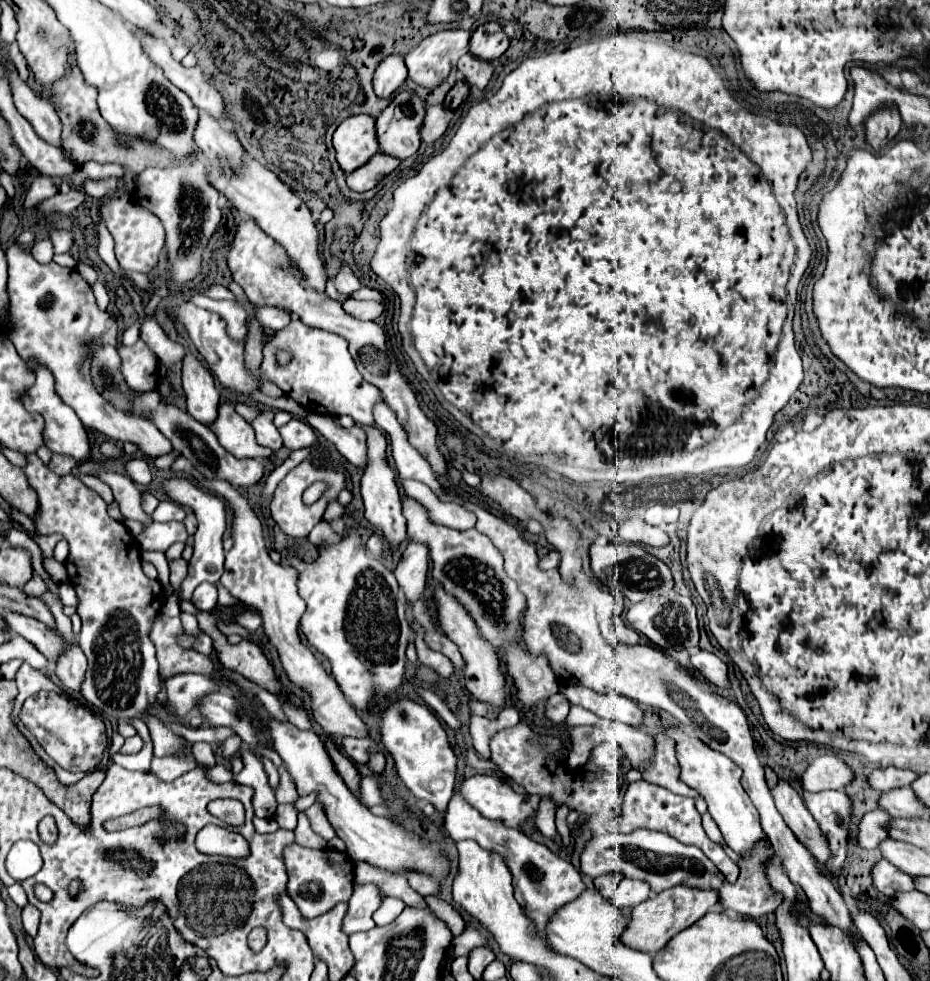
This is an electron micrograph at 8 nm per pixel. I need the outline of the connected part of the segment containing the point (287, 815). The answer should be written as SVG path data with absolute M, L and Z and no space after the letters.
M280 805L276 809L276 823L280 829L294 829L296 827L296 817L298 817L298 811L294 809L294 805Z

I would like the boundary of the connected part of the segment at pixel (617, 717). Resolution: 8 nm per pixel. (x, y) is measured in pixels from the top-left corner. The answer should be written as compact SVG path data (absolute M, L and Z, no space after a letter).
M568 685L568 687L560 687L560 691L568 697L568 701L592 711L594 715L602 717L602 719L614 719L614 721L622 721L628 723L632 727L640 727L642 719L644 719L644 711L640 709L640 705L634 699L628 699L620 693L608 693L608 695L600 695L588 687L582 685Z

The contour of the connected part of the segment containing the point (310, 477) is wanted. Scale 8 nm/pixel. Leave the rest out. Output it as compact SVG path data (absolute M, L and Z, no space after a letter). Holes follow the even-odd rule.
M314 451L314 455L310 455L310 457L304 459L298 467L294 467L294 469L280 481L280 485L276 487L274 497L272 497L272 503L270 503L270 511L272 511L272 519L280 525L280 529L282 529L286 535L298 537L298 539L308 537L308 533L312 531L312 527L322 521L322 515L324 515L324 511L326 511L326 505L328 505L332 499L336 499L338 493L346 487L346 475L340 473L340 471L332 471L332 469L328 467L328 463L330 463L330 457L328 457L326 451ZM314 481L326 481L326 483L328 483L328 493L326 493L320 501L316 501L312 507L308 507L308 505L304 505L304 501L302 501L302 493L304 493L304 489L308 489Z

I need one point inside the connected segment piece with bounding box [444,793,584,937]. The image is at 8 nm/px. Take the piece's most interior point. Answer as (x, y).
(543, 881)

